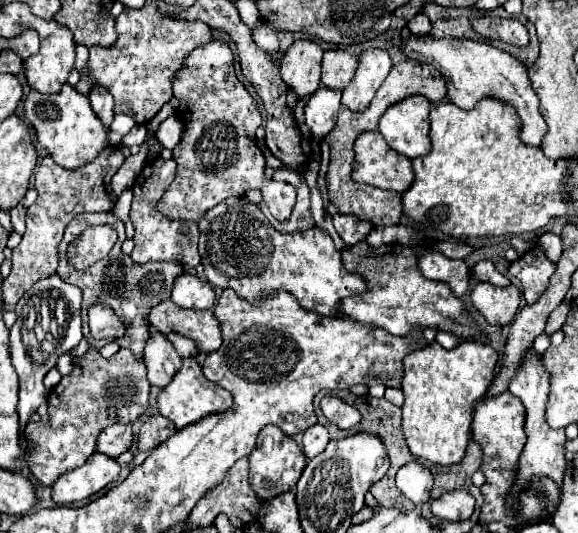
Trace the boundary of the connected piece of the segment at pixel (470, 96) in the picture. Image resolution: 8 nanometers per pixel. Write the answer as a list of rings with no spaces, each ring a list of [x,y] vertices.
[[[412,34],[406,42],[400,40],[398,48],[410,60],[432,64],[442,74],[442,78],[446,78],[446,88],[448,88],[446,96],[458,108],[470,110],[484,96],[510,102],[522,120],[520,140],[530,146],[540,146],[546,134],[546,122],[538,110],[540,100],[536,98],[536,92],[532,90],[532,82],[528,78],[526,66],[520,60],[516,60],[508,52],[498,50],[486,42],[474,42],[466,38],[440,38],[438,40],[432,36]]]

